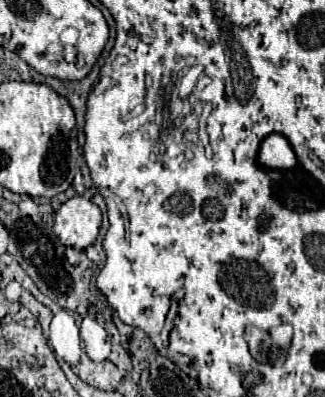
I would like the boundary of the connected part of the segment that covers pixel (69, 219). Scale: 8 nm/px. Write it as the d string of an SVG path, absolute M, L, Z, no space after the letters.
M73 197L55 213L53 233L67 247L87 249L95 243L101 227L101 211L89 199Z

